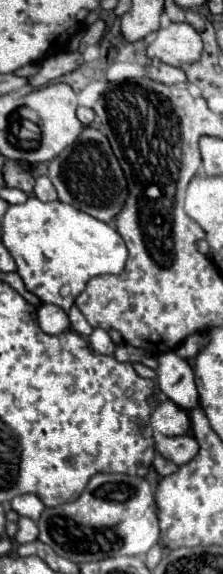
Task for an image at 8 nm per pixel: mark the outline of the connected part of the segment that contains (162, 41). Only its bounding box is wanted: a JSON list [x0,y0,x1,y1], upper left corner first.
[148,22,202,66]

